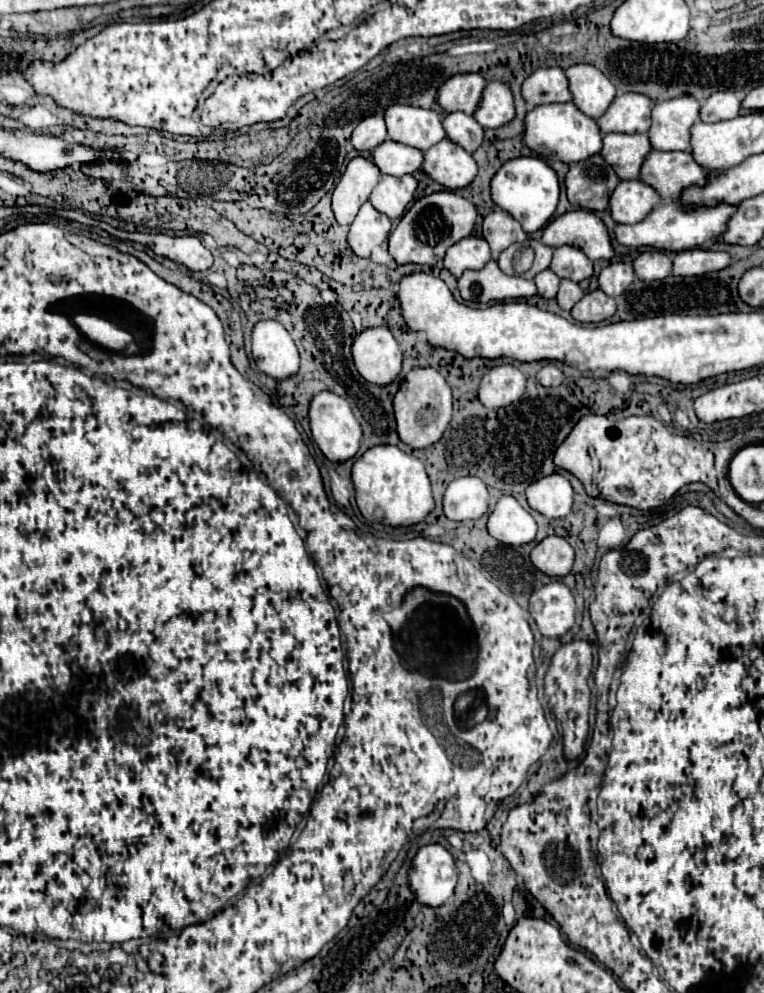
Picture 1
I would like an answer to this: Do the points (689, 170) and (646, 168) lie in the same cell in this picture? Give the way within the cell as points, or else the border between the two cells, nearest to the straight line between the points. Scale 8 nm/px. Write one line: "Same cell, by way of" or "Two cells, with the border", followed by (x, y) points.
Same cell, by way of (668, 177)

